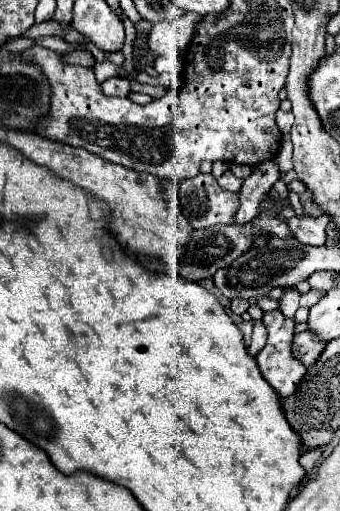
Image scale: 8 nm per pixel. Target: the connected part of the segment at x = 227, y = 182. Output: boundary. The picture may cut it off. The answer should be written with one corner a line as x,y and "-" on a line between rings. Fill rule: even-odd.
227,170
227,174
223,174
223,178
219,178
217,182
219,182
219,186
221,186
223,190
233,192
233,194
239,192
239,188
241,188
241,180
235,178
235,176
231,174
231,170

